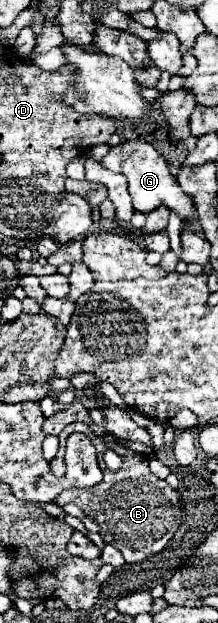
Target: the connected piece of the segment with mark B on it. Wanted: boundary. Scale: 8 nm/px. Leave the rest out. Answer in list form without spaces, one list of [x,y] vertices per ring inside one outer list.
[[[71,423],[63,429],[63,433],[59,433],[59,450],[57,457],[51,461],[51,471],[55,475],[63,475],[67,435],[75,433],[75,431],[85,433],[93,441],[93,445],[97,449],[101,471],[103,471],[103,481],[89,489],[67,489],[55,499],[55,503],[59,507],[63,507],[67,503],[75,503],[89,517],[97,519],[101,525],[103,541],[115,545],[123,553],[123,559],[127,563],[145,561],[145,559],[161,553],[167,547],[167,509],[175,509],[175,491],[169,485],[165,487],[165,481],[161,481],[149,473],[145,455],[125,449],[123,445],[111,447],[123,459],[121,469],[119,471],[107,469],[103,463],[103,453],[105,453],[103,441],[89,429],[89,425],[83,425],[83,423]]]

